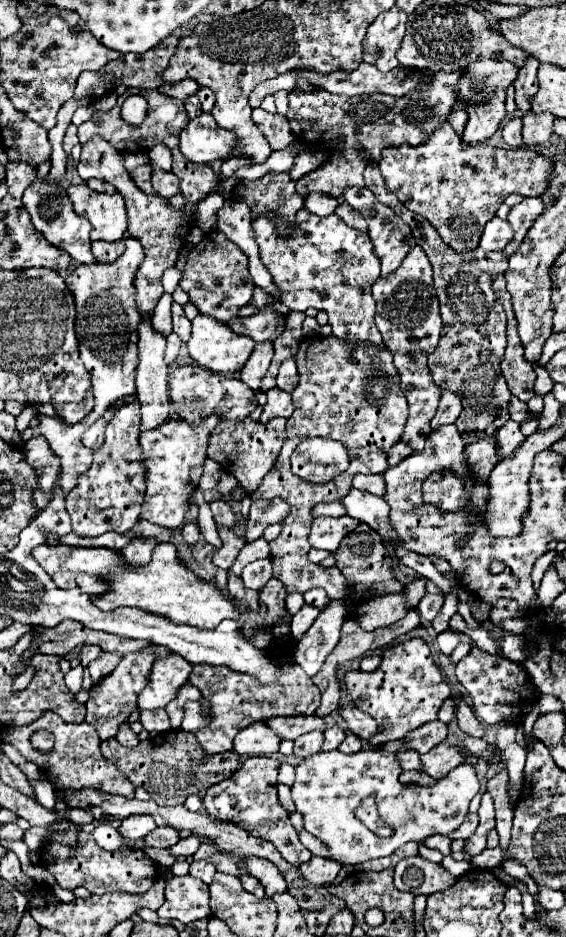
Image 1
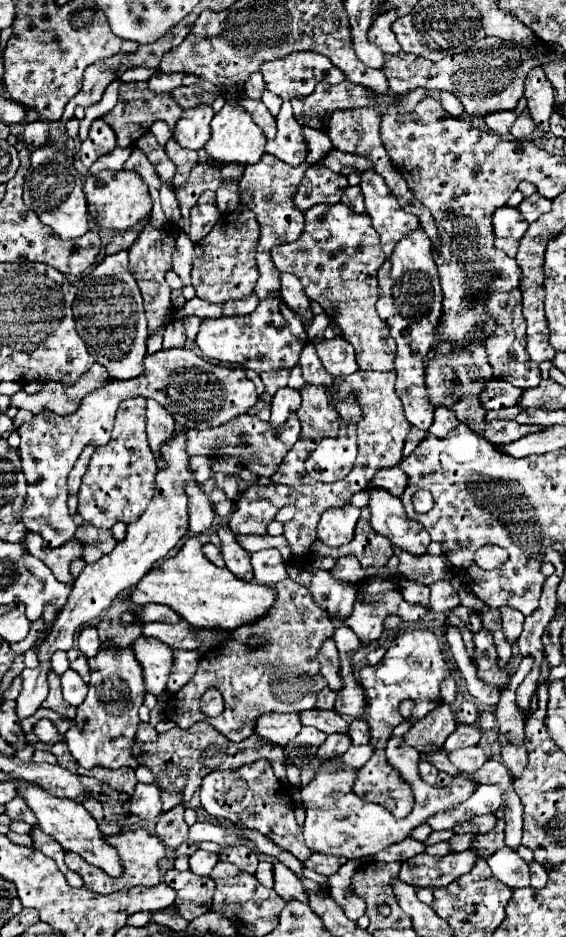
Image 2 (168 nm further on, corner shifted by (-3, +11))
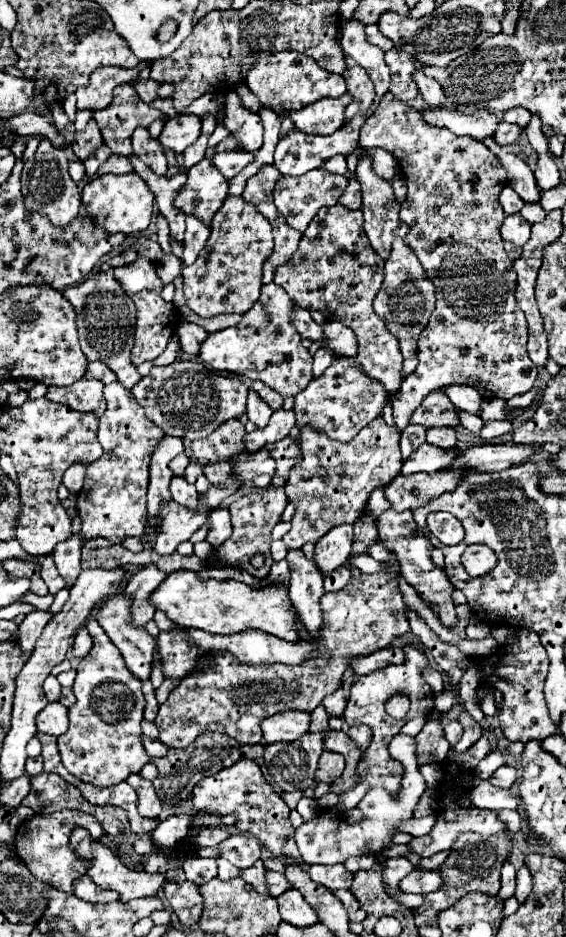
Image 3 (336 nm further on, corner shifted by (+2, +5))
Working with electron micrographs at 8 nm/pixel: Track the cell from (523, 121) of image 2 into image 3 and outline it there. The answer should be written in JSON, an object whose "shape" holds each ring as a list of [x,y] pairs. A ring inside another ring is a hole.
{"shape":[[[501,121],[493,139],[499,143],[499,145],[509,145],[509,143],[515,143],[519,139],[519,135],[523,133],[523,129],[519,125],[511,125],[511,123],[505,123]]]}

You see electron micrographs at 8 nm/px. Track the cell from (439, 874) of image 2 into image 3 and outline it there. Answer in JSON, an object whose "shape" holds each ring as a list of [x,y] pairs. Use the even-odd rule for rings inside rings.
{"shape":[[[413,869],[405,879],[401,879],[399,889],[403,893],[419,893],[427,895],[431,891],[437,891],[437,887],[443,885],[441,871],[425,871],[425,869]]]}

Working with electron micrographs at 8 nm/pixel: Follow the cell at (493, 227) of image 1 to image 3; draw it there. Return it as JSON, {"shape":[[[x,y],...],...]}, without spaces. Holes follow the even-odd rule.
{"shape":[[[519,213],[507,215],[501,225],[501,237],[503,237],[503,241],[511,241],[515,245],[525,245],[529,239],[529,229],[531,229],[531,225]]]}

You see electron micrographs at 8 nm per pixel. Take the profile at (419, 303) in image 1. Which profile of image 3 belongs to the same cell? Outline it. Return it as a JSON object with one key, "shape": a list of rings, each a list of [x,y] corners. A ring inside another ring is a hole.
{"shape":[[[395,239],[393,251],[385,261],[385,279],[379,293],[375,295],[373,309],[399,341],[399,349],[403,353],[403,377],[411,375],[417,367],[417,339],[419,333],[427,327],[433,307],[435,307],[435,287],[431,279],[425,275],[413,249],[403,239]]]}

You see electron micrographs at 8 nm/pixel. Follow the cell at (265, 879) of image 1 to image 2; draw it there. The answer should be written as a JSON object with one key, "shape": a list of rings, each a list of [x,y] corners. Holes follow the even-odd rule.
{"shape":[[[282,863],[274,865],[274,891],[284,899],[284,901],[302,901],[308,903],[308,895],[304,891],[304,885],[300,879]]]}

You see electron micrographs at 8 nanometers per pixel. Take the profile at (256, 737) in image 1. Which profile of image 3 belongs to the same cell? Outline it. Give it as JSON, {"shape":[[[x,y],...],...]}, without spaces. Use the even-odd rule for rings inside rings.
{"shape":[[[283,711],[269,719],[261,721],[263,743],[279,743],[279,741],[295,741],[309,731],[309,713],[303,711]]]}

